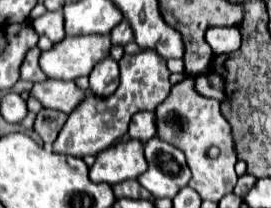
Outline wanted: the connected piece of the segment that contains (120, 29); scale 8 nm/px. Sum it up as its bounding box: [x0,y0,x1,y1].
[111,19,133,45]

